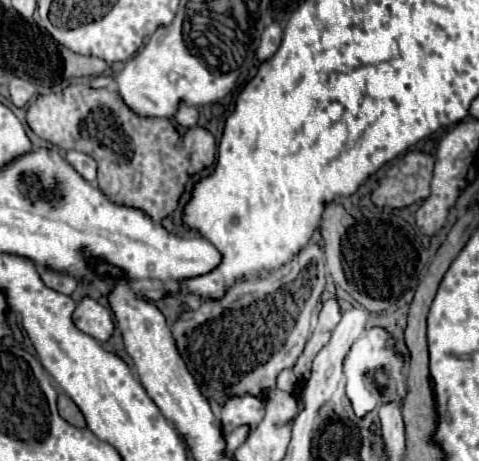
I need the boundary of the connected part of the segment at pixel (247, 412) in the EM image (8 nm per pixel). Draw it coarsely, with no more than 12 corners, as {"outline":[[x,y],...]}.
{"outline":[[254,396],[228,400],[222,430],[240,424],[252,430],[264,418],[264,400]]}

